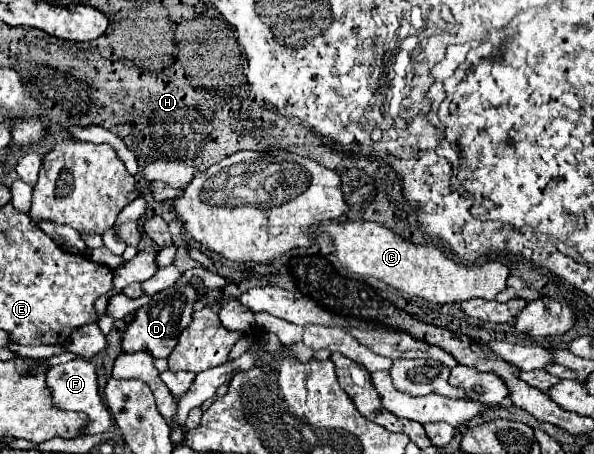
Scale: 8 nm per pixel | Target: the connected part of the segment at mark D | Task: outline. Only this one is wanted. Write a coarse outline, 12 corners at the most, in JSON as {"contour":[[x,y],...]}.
{"contour":[[169,287],[137,309],[123,351],[167,359],[191,323],[195,289]]}

